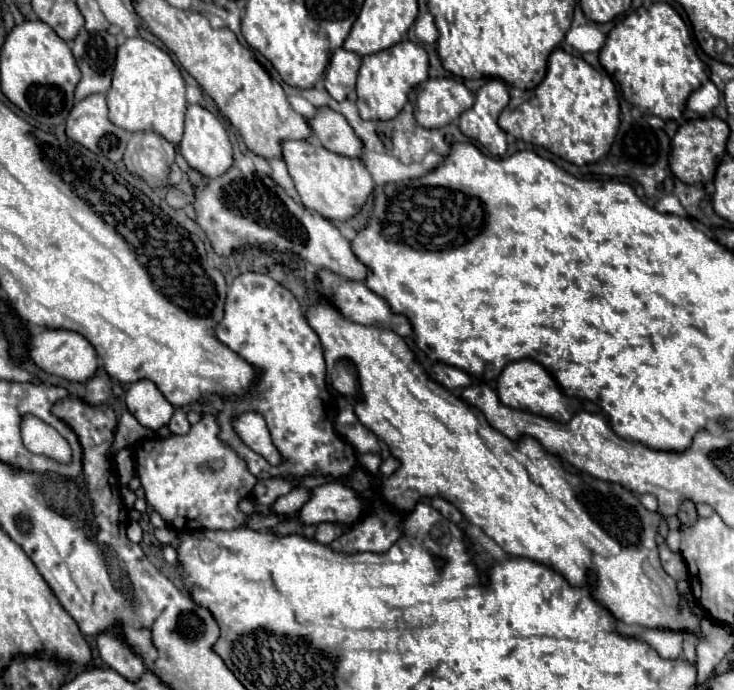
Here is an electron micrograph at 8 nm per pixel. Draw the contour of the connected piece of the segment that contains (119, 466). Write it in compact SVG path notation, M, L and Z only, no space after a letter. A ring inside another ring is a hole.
M121 449L115 455L115 471L117 471L117 479L121 485L127 485L131 477L135 477L135 461L131 455L131 449Z

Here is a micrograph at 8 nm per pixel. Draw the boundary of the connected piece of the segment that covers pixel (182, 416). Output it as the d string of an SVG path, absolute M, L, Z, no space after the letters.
M177 409L169 421L169 431L173 435L187 435L191 429L189 421L187 421L187 413L183 409Z

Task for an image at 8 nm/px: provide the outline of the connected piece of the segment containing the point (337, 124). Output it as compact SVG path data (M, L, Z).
M317 107L317 113L311 119L307 119L307 123L313 131L313 137L325 149L347 157L359 157L361 141L357 139L357 135L353 133L353 129L341 113L329 107Z

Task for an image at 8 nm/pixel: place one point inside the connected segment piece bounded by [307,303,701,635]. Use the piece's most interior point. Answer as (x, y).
(596, 534)

